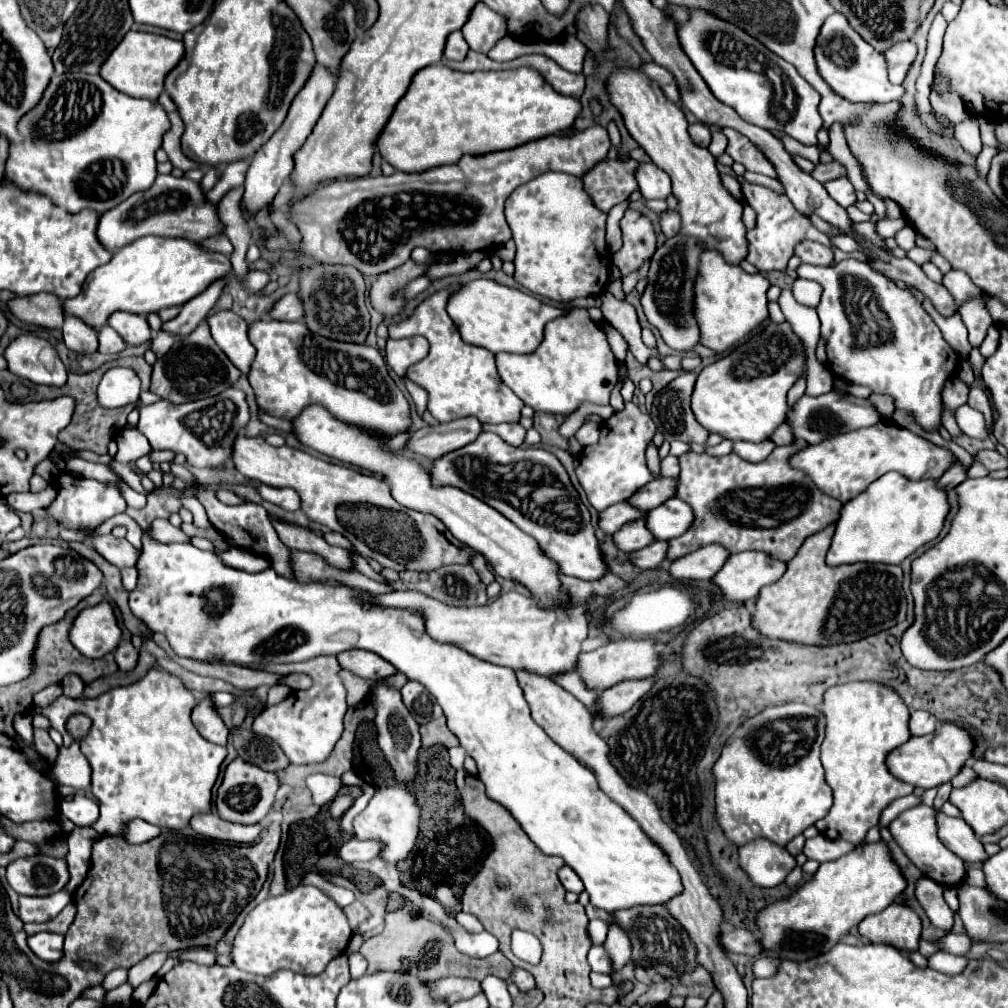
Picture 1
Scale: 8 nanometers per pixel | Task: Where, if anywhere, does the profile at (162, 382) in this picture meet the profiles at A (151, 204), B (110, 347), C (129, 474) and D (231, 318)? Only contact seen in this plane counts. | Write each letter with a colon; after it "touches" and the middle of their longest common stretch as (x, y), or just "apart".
A: apart
B: apart
C: apart
D: touches (221, 348)

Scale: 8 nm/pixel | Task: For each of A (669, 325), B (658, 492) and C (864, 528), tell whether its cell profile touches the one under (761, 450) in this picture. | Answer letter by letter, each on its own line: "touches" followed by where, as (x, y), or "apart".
A: apart
B: apart
C: apart

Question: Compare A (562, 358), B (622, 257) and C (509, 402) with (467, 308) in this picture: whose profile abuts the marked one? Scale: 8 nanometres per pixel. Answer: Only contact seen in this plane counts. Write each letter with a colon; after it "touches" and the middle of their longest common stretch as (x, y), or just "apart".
A: touches (539, 343)
B: apart
C: touches (458, 328)

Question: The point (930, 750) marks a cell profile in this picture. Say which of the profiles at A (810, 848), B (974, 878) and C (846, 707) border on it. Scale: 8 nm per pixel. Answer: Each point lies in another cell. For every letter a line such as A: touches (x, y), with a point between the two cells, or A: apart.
A: apart
B: apart
C: touches (889, 770)

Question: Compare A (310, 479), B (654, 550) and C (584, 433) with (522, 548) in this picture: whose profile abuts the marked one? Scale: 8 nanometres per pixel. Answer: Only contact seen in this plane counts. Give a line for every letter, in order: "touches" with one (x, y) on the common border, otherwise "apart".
A: touches (430, 513)
B: apart
C: apart

